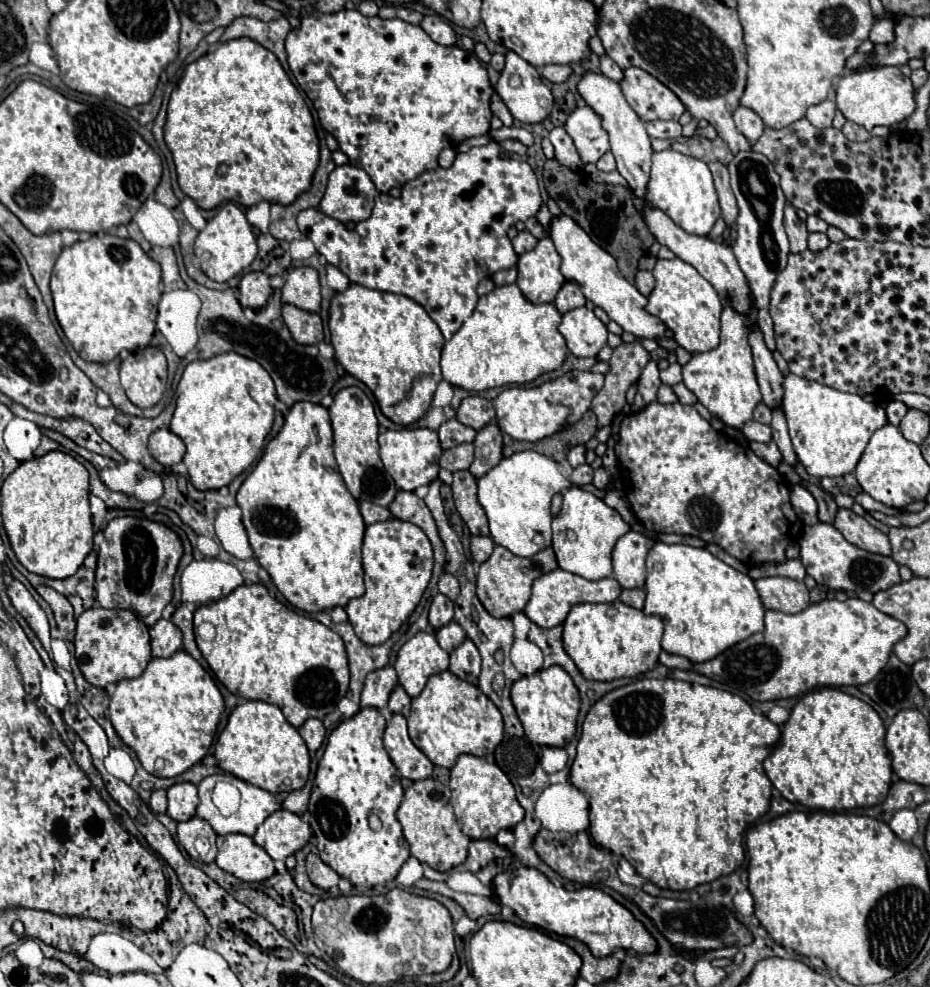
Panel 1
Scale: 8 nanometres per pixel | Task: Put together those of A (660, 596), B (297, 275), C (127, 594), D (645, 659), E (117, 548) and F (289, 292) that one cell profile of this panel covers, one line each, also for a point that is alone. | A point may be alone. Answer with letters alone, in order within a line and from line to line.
A
B F
C E
D

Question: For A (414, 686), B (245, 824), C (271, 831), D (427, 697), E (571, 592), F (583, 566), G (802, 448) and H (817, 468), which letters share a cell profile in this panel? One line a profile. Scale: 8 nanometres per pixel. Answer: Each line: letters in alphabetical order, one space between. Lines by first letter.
A
B
C
D
E
F
G H

